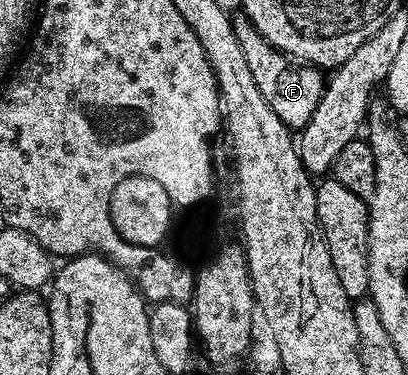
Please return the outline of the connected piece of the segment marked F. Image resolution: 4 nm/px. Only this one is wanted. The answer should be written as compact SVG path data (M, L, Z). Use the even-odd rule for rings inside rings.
M245 16L235 17L233 24L236 40L240 40L240 49L248 63L248 72L252 72L252 80L256 80L260 96L264 96L264 104L268 104L268 108L272 108L272 112L280 116L282 123L291 132L301 132L309 124L312 112L316 112L316 104L320 104L324 85L323 71L313 66L299 64L268 45Z

